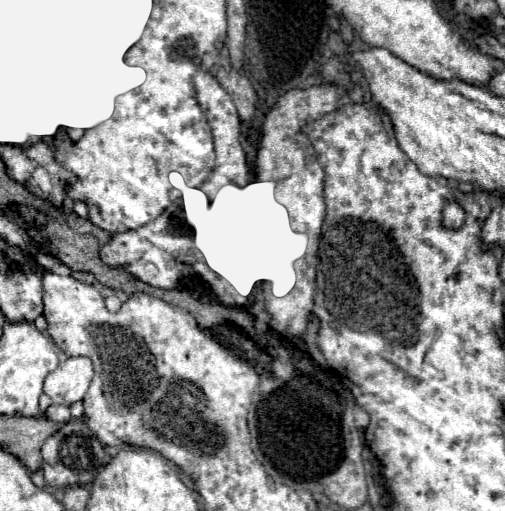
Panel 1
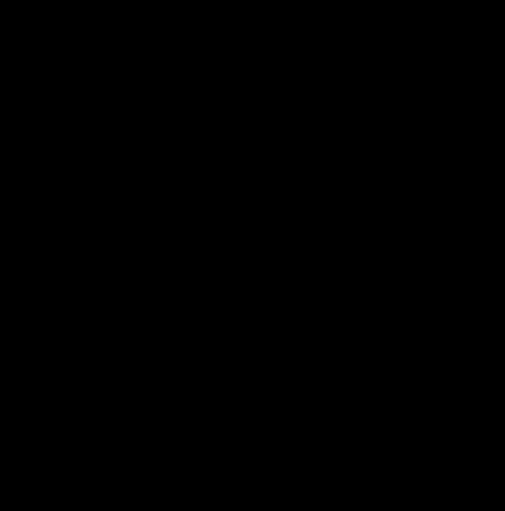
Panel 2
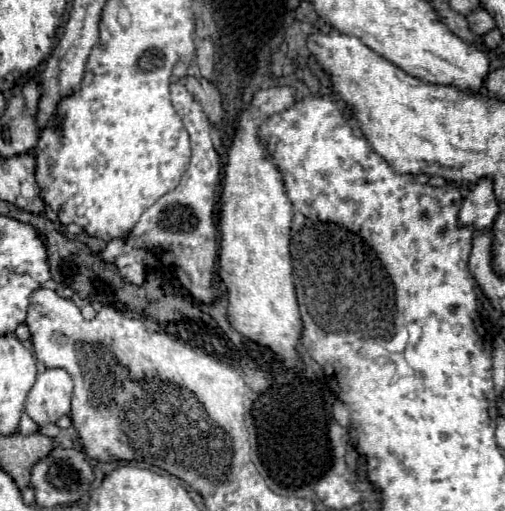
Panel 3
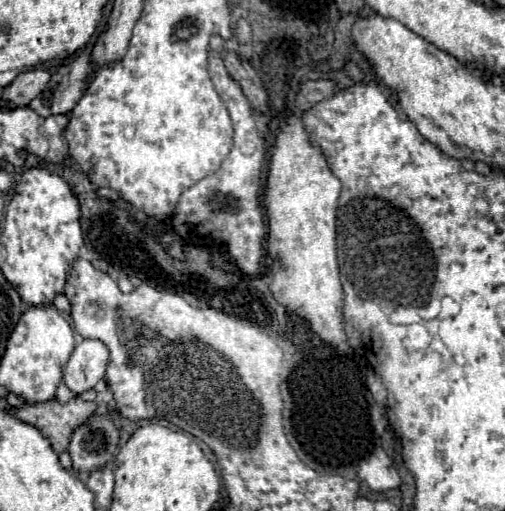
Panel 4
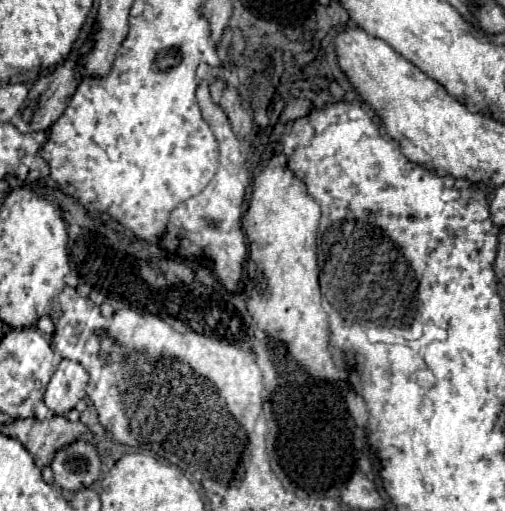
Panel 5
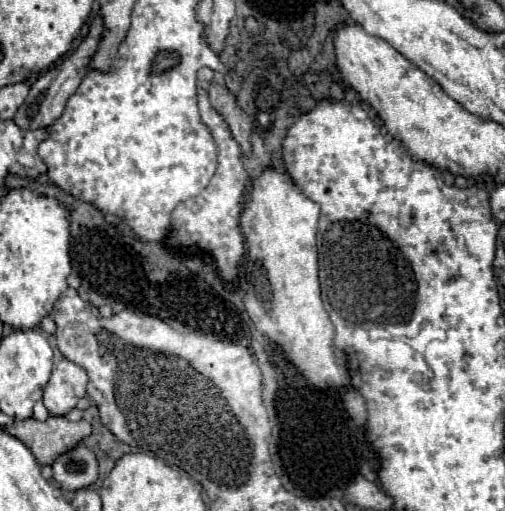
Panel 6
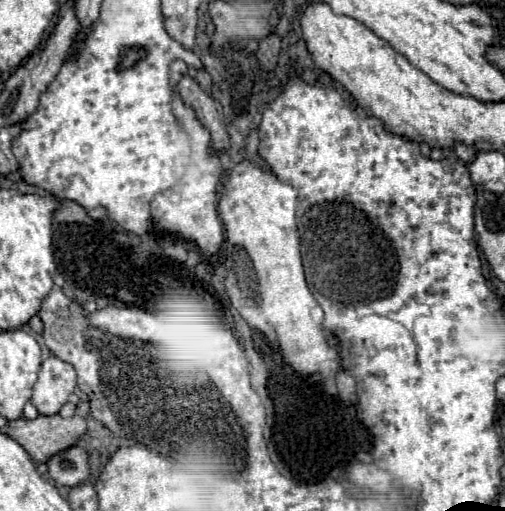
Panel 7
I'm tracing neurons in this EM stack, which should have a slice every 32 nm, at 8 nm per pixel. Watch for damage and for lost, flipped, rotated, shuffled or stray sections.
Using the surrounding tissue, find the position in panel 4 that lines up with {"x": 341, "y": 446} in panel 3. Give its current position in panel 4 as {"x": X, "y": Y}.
{"x": 379, "y": 427}

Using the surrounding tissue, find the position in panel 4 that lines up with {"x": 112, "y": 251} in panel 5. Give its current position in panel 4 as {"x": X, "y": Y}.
{"x": 127, "y": 230}

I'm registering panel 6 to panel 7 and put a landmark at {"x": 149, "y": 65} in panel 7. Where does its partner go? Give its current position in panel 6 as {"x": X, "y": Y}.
{"x": 178, "y": 74}

